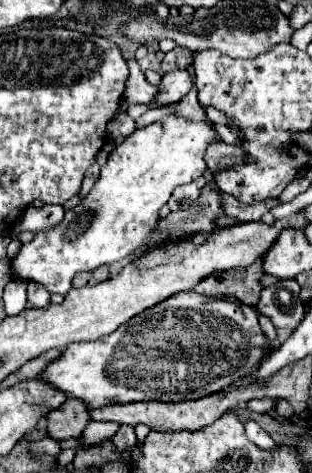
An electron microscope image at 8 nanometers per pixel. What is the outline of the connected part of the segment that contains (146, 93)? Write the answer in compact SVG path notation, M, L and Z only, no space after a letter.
M134 59L128 61L129 77L126 81L126 91L124 91L124 103L134 105L134 103L150 103L156 95L156 87L146 81L144 72L138 67Z

